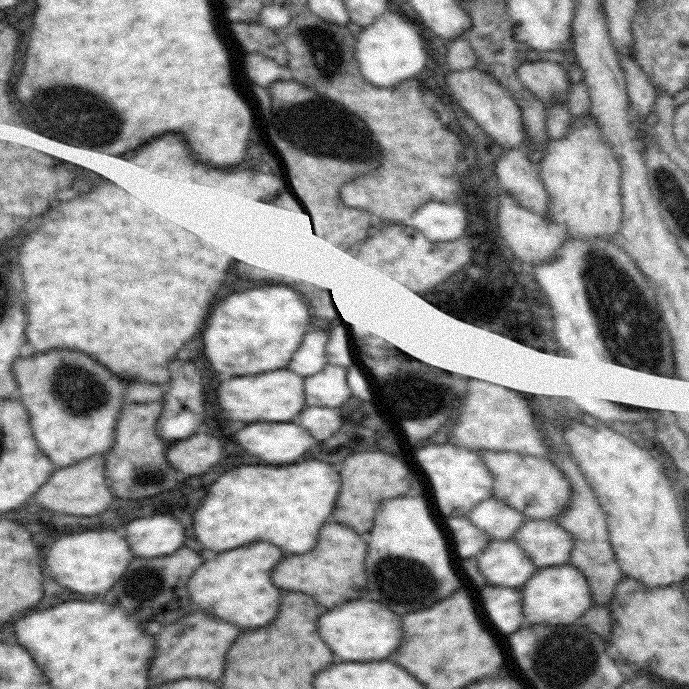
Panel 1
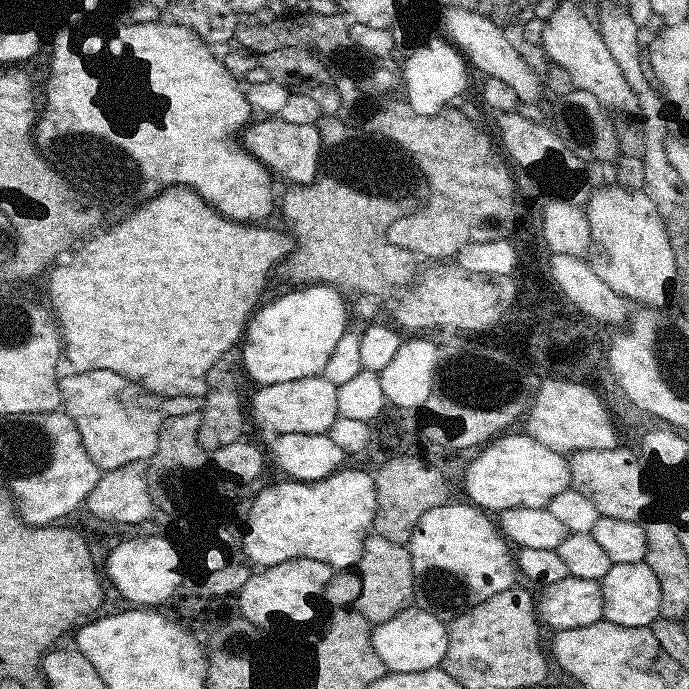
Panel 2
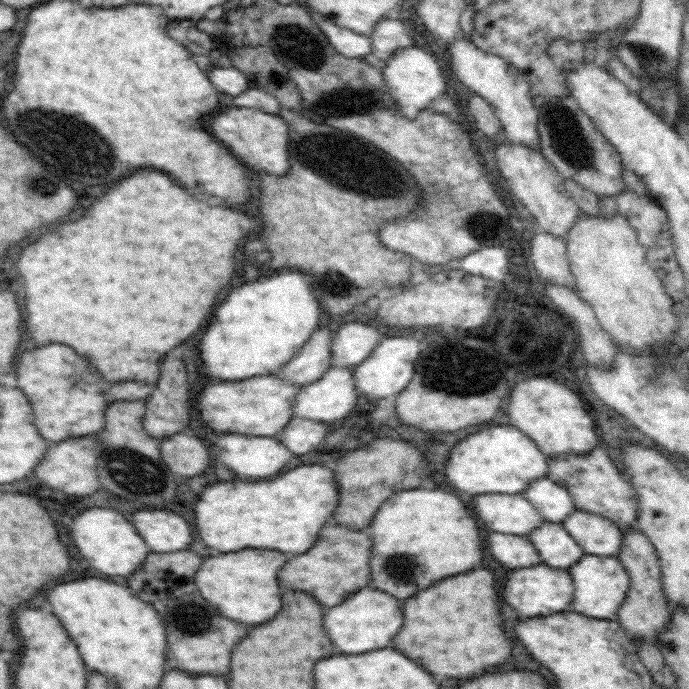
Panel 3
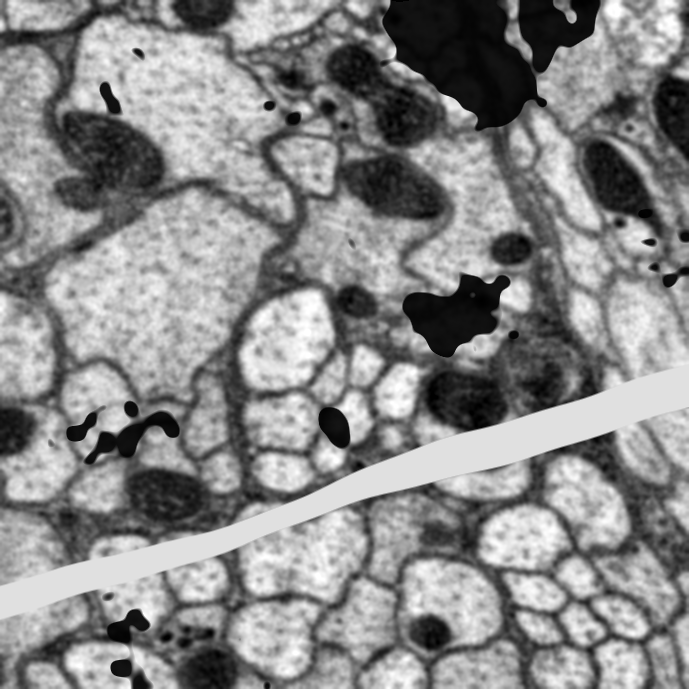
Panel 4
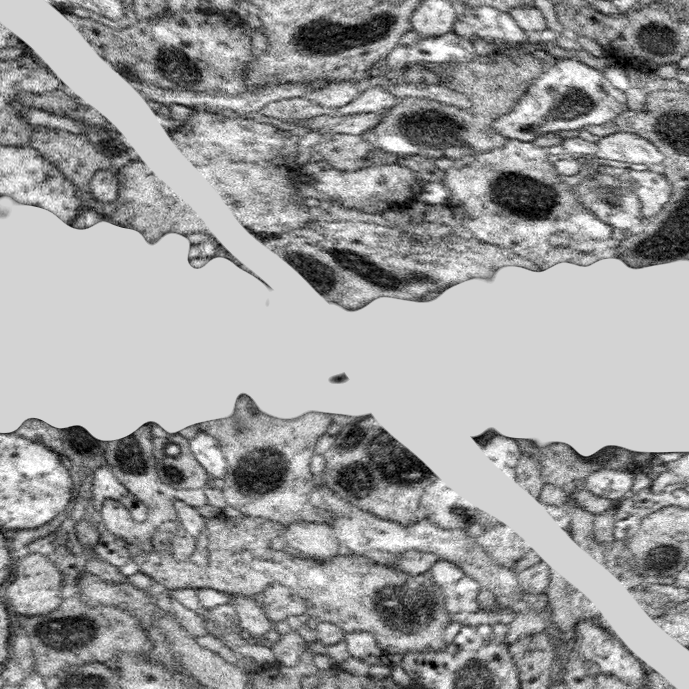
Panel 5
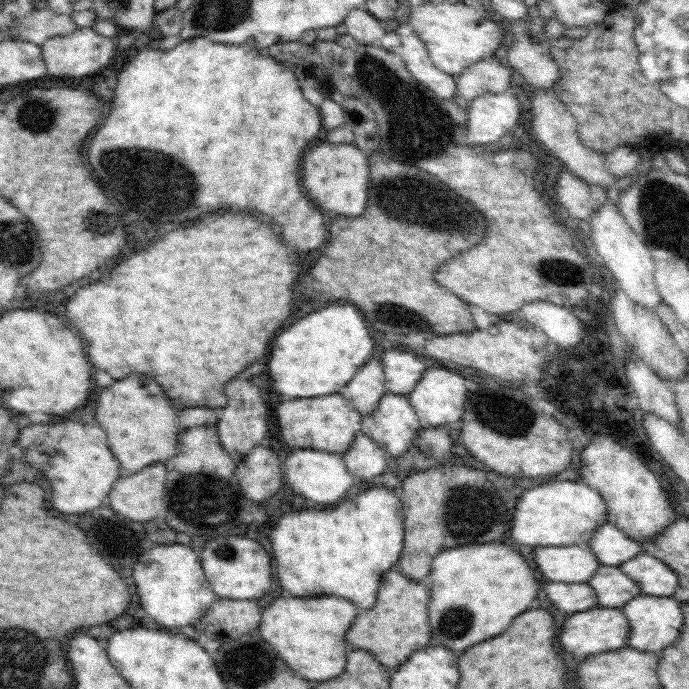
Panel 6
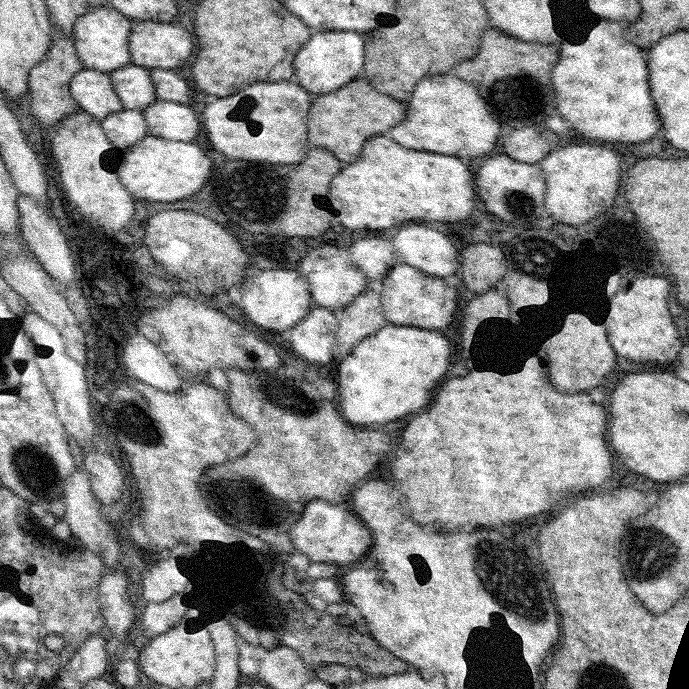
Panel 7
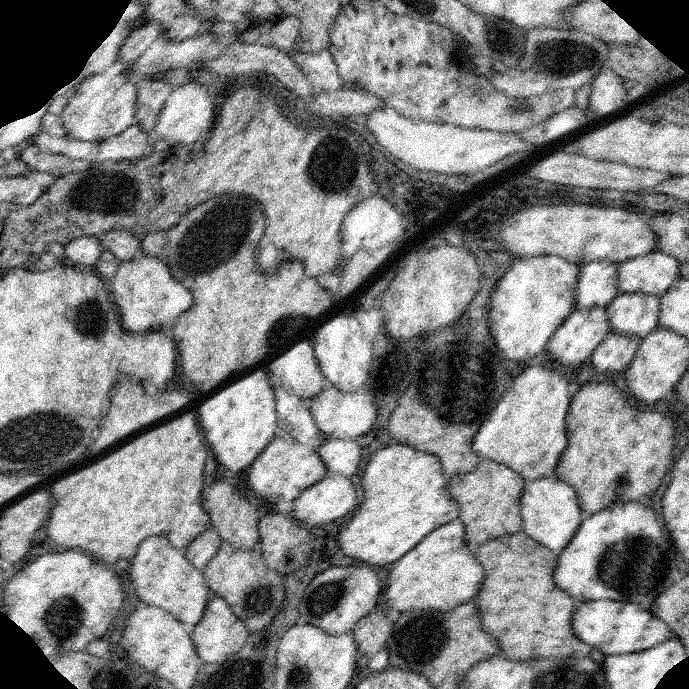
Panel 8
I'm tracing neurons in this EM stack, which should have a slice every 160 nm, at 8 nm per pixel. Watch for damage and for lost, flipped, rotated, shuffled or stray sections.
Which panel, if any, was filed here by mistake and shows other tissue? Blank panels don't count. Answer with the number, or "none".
5

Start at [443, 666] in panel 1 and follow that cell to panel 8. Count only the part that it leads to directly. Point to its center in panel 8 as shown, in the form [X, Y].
[616, 455]

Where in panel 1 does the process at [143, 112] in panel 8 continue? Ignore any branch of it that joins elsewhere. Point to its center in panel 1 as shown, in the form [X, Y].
[362, 0]

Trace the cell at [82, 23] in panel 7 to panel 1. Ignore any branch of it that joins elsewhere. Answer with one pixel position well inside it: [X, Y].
[556, 596]

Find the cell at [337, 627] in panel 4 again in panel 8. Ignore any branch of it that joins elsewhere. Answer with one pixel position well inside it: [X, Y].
[489, 494]

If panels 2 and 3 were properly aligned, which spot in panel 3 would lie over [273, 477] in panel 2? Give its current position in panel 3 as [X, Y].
[214, 470]

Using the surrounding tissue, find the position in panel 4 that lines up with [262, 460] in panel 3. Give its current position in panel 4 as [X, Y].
[292, 471]

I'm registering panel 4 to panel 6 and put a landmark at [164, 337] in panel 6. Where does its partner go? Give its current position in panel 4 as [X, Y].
[143, 323]

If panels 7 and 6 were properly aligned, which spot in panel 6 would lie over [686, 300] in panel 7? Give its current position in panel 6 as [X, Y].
[46, 496]

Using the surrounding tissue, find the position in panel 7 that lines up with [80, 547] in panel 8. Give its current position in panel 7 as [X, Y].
[597, 438]

